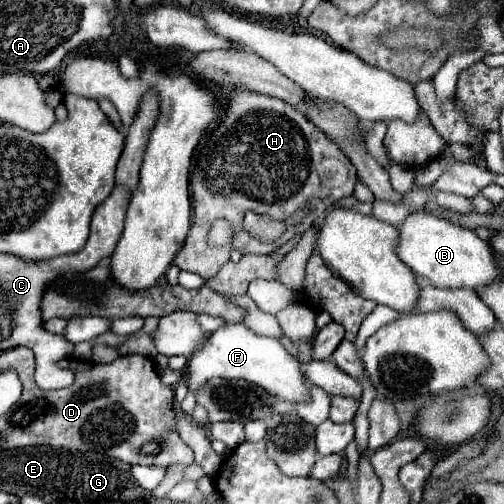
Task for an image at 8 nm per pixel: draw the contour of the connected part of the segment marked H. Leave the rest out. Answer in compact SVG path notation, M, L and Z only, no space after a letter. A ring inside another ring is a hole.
M220 86L216 94L220 94L222 100L226 102L226 112L220 118L218 126L210 128L194 150L192 174L190 174L192 176L190 178L192 206L194 206L192 228L190 228L184 248L174 258L174 264L180 270L196 272L204 280L210 280L220 272L220 268L230 260L232 250L240 250L242 254L270 254L284 240L288 240L288 238L282 238L282 240L266 244L266 242L258 242L254 238L248 238L246 232L242 232L242 216L248 210L258 212L258 214L266 214L266 216L272 216L278 220L284 220L286 216L294 214L294 210L304 208L304 206L312 206L312 204L314 204L314 210L318 208L318 212L320 212L320 210L330 208L340 198L352 196L354 182L358 180L356 168L344 156L344 152L292 104L286 104L284 100L264 96L258 92L250 92L244 88ZM218 218L224 218L232 224L234 236L228 246L214 248L214 246L208 246L208 232L212 228L212 222Z

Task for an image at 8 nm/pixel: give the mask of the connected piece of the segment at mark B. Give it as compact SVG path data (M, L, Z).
M414 212L406 216L400 230L398 256L418 276L436 288L470 288L478 290L500 280L502 268L494 260L490 244L470 228L458 226L434 214Z

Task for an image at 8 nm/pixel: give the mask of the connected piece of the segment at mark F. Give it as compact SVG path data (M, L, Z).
M226 324L210 334L210 340L206 340L204 348L200 348L188 362L188 396L184 402L180 402L180 408L184 414L192 414L196 400L194 390L200 388L208 378L222 376L222 378L242 378L246 382L252 382L272 396L286 400L290 404L298 402L310 402L310 384L304 378L304 372L300 368L300 360L294 358L278 338L270 336L258 336L252 330L248 330L244 324Z

